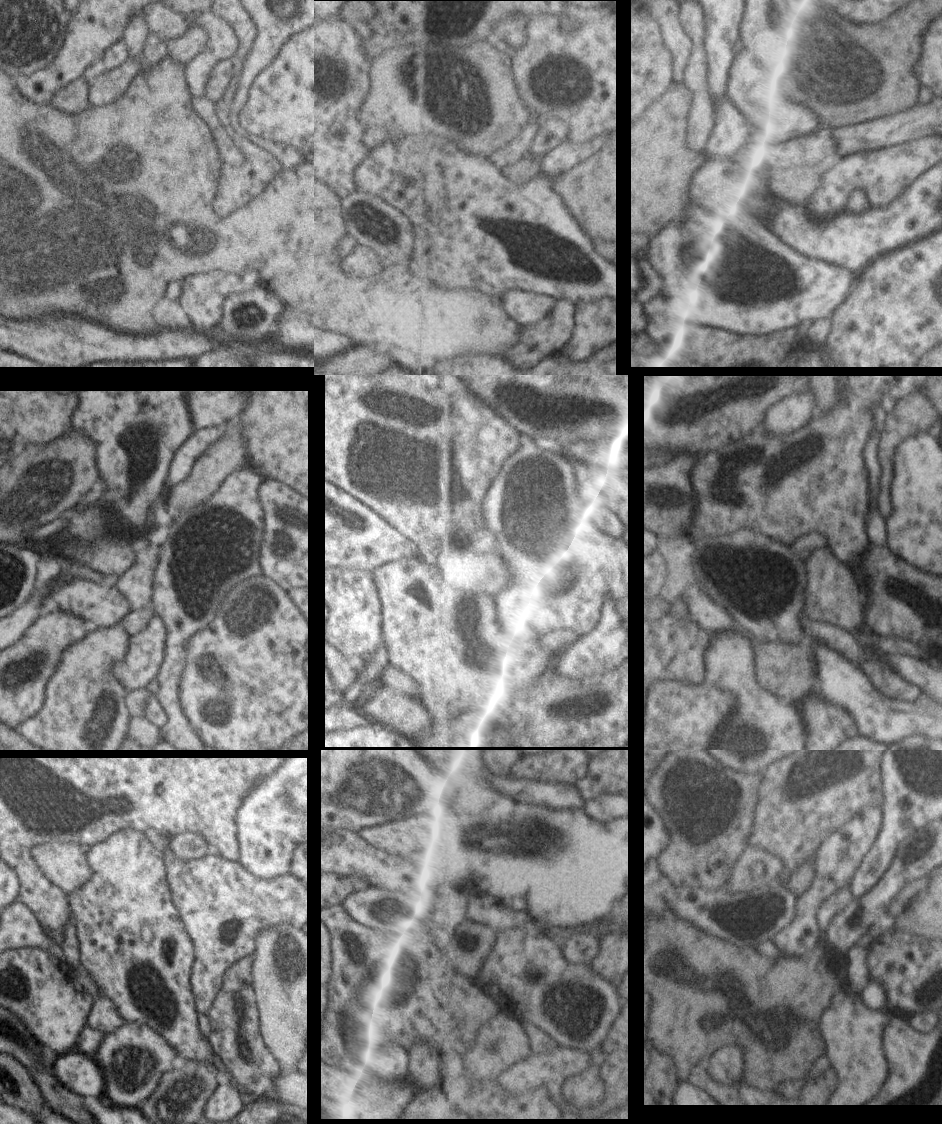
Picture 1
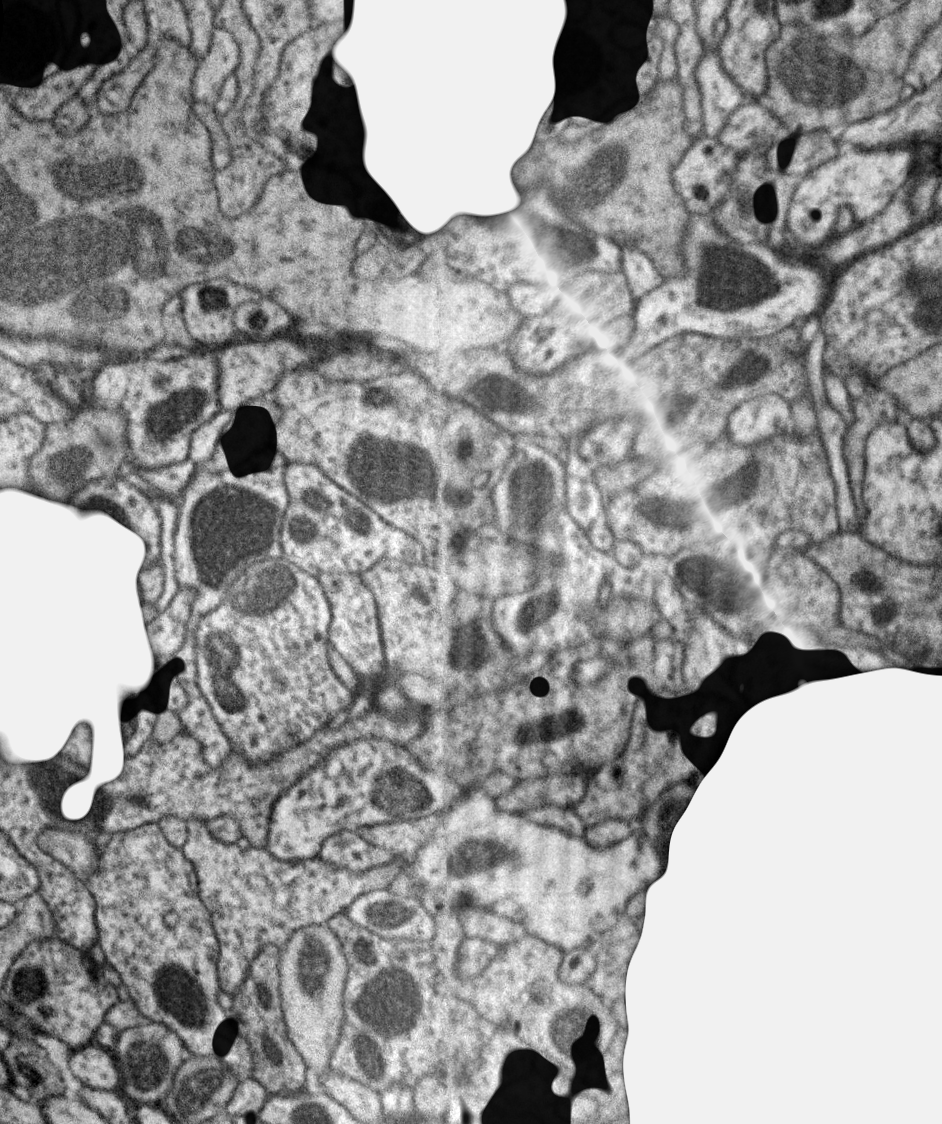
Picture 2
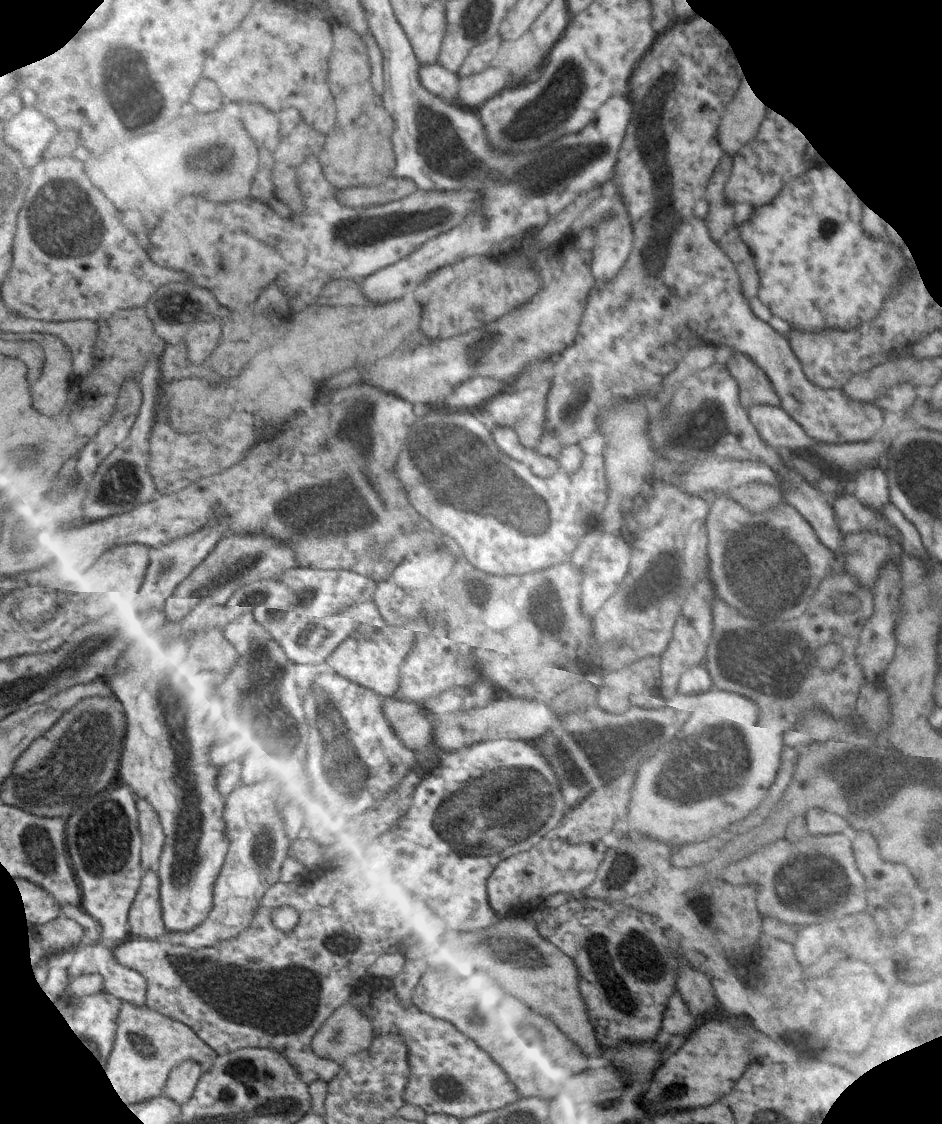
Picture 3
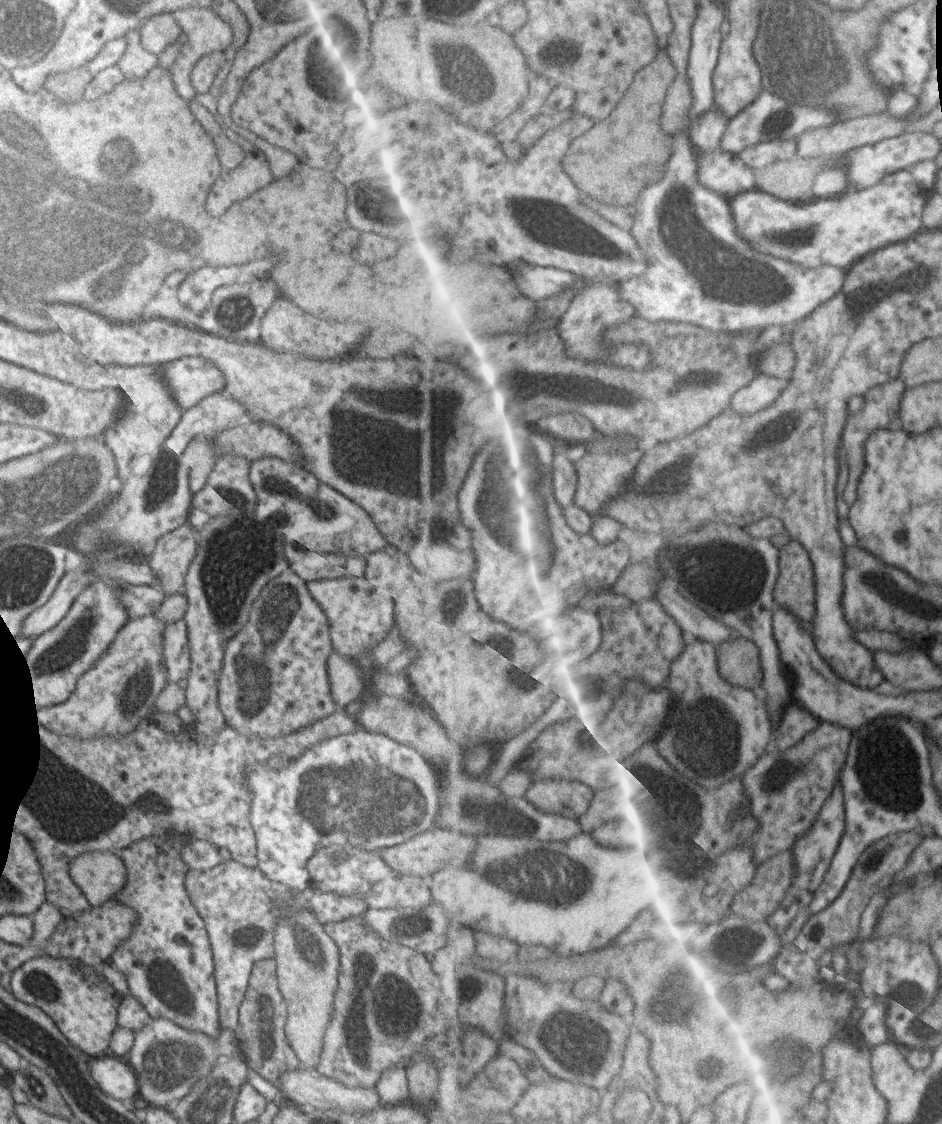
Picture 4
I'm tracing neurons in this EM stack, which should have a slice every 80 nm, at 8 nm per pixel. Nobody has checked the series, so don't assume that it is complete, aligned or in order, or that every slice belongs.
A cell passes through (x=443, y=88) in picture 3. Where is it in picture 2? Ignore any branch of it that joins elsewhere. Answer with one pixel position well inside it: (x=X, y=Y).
(x=722, y=95)

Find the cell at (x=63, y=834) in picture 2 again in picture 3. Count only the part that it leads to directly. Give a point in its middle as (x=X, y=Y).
(x=347, y=1031)

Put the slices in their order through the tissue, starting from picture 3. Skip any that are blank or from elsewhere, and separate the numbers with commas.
3, 4, 1, 2

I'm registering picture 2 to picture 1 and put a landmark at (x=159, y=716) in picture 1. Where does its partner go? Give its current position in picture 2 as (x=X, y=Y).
(x=176, y=702)

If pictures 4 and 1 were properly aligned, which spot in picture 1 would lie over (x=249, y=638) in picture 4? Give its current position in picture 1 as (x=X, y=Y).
(x=220, y=643)

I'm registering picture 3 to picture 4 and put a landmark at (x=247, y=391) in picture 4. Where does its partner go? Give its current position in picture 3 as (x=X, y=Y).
(x=179, y=536)

